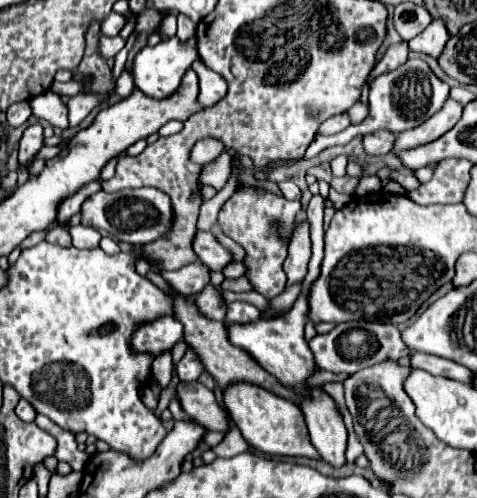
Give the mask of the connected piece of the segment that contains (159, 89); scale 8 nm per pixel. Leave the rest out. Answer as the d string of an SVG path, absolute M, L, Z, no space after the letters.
M166 38L158 46L146 46L134 58L134 84L140 92L148 94L150 98L156 98L156 100L168 98L178 90L184 72L190 68L190 64L196 58L198 58L198 52L196 52L194 38L188 40L186 44L180 44L178 38Z

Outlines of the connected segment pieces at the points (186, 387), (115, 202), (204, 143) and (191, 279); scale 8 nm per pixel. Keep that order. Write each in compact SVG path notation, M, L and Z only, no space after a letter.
M188 382L178 384L178 398L182 404L182 410L190 414L206 432L216 430L226 434L230 430L226 412L216 402L214 392L210 392L200 382Z
M128 188L114 194L100 190L82 204L82 224L104 230L114 240L122 240L132 246L156 242L164 238L172 228L170 196L156 188L138 188L138 190Z
M208 138L208 140L200 140L194 148L192 148L192 162L196 164L208 164L212 160L216 160L220 154L224 152L224 146L220 146L216 140Z
M198 260L174 272L162 272L162 278L180 294L200 294L210 284L210 268Z

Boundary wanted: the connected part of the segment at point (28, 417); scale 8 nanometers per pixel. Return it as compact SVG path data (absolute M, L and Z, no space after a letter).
M20 400L18 402L18 406L16 406L16 414L18 414L18 418L20 420L24 420L24 422L34 422L34 418L36 418L36 410L30 406L30 402L28 400Z

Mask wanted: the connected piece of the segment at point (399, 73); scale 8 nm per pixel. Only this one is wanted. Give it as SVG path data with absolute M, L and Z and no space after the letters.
M408 58L406 64L396 70L384 72L370 82L370 114L362 124L349 125L343 131L332 136L332 142L350 142L356 134L370 134L380 128L386 128L394 134L420 126L432 114L440 110L440 106L448 98L450 86L434 76L430 66L422 58Z

